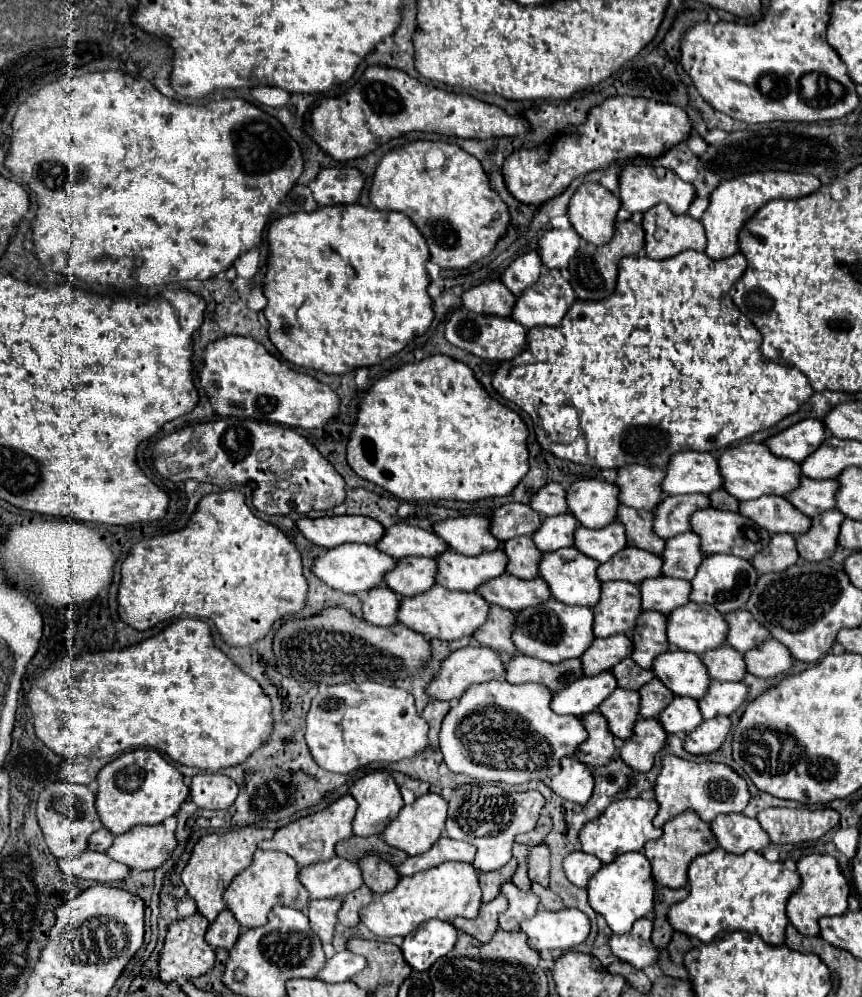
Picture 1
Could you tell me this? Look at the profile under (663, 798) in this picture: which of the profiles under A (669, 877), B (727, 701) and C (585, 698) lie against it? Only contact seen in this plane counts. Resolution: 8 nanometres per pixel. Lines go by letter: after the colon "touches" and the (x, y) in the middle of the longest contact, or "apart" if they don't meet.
A: touches (687, 811)
B: apart
C: apart

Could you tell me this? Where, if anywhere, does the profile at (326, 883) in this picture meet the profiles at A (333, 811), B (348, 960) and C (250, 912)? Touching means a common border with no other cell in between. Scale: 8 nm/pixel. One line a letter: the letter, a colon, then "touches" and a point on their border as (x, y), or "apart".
A: touches (317, 862)
B: apart
C: touches (303, 885)

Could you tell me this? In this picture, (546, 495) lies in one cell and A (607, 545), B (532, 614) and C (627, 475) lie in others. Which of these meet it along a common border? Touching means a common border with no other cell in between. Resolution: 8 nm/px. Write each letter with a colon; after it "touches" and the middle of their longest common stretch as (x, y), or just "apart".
A: apart
B: apart
C: apart

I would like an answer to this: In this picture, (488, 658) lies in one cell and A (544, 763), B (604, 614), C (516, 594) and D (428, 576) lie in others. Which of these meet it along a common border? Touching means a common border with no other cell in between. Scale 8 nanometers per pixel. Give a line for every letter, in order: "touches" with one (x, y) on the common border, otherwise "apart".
A: touches (472, 685)
B: apart
C: apart
D: apart

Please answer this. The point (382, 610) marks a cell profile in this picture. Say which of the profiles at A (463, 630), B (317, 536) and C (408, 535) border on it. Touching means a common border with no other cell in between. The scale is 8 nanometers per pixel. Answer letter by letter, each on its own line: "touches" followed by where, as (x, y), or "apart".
A: touches (397, 610)
B: apart
C: apart

